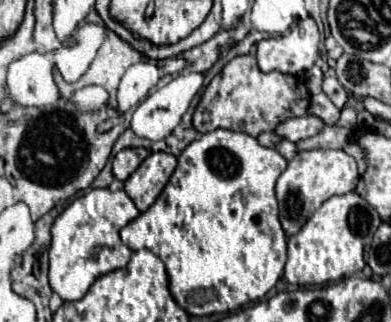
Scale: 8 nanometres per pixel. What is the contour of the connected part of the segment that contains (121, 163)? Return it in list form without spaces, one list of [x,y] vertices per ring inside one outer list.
[[[125,148],[113,158],[113,174],[117,180],[127,180],[137,166],[147,158],[147,148]]]

